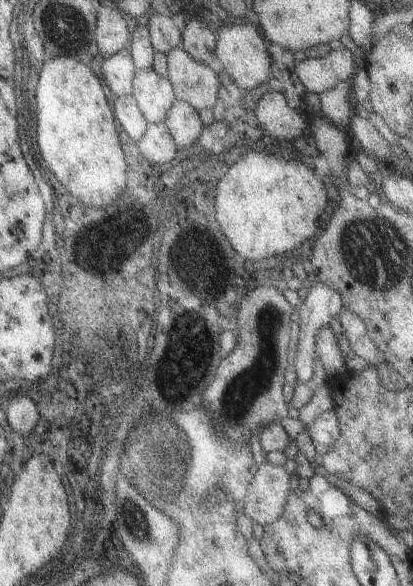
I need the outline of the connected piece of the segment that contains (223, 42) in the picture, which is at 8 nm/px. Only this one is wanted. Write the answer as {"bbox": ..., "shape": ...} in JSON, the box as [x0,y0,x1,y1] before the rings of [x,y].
{"bbox":[213,21,270,90],"shape":[[[252,21],[250,24],[220,24],[214,31],[216,44],[213,49],[215,60],[218,60],[221,71],[225,72],[233,84],[241,90],[251,90],[267,80],[270,60],[265,50],[263,39]]]}

